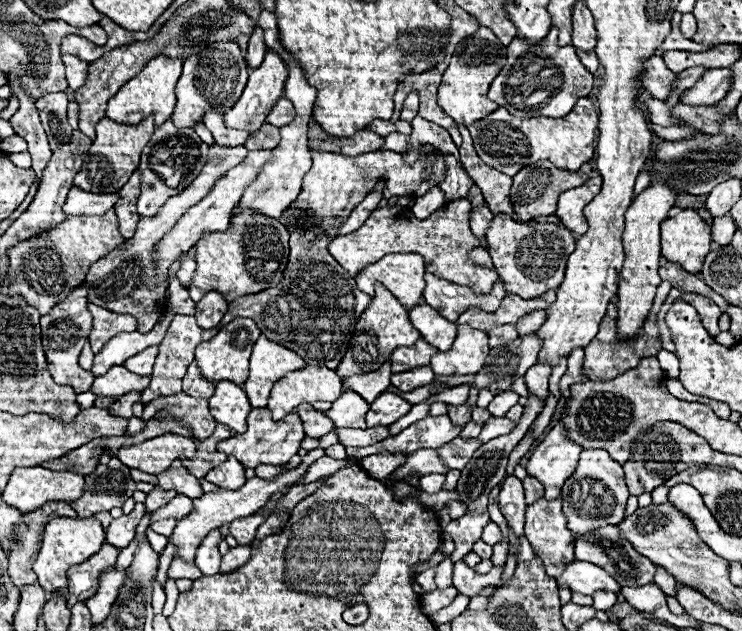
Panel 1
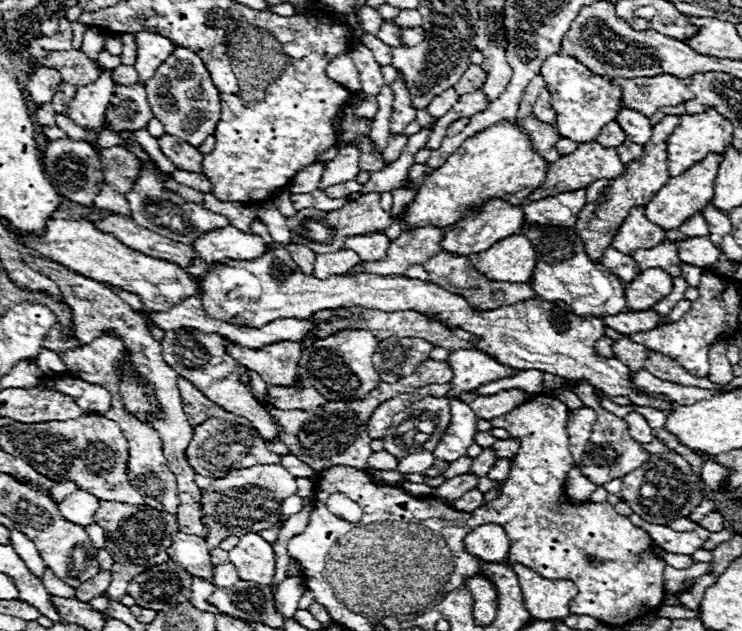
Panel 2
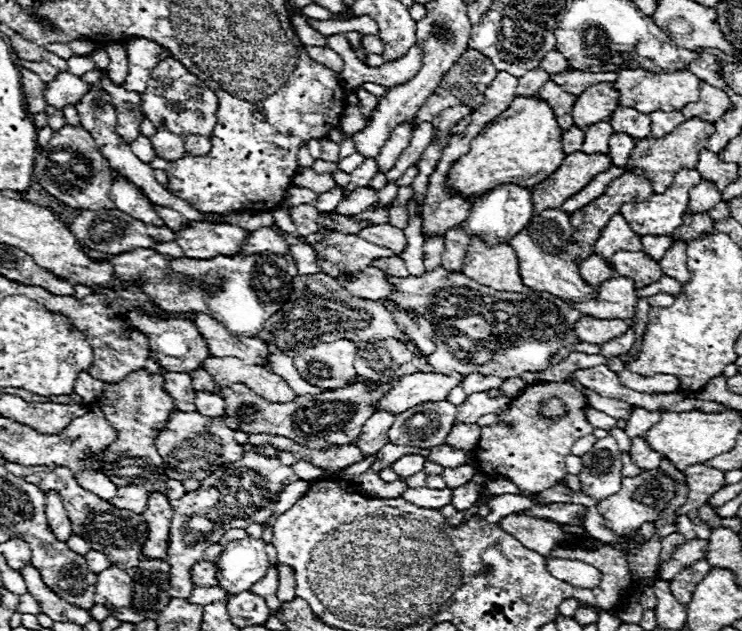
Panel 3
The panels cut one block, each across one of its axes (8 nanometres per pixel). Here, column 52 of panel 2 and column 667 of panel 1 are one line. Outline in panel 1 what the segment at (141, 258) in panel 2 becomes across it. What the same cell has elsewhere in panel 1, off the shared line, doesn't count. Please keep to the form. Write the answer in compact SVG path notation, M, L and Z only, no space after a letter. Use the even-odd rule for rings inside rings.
M682 210L662 222L662 256L668 262L678 262L690 274L702 270L710 244L710 226L696 210Z

